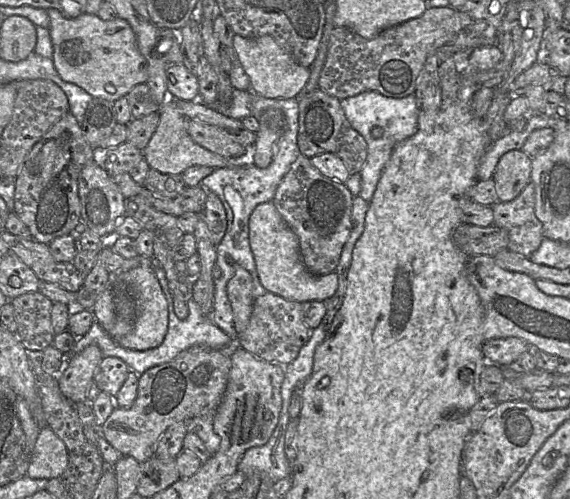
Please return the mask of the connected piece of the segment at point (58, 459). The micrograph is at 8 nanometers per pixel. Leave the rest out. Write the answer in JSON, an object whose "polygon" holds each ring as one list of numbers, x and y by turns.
{"polygon":[[49,427,38,433,26,475,32,479,53,479,60,476,68,465,65,444]]}

